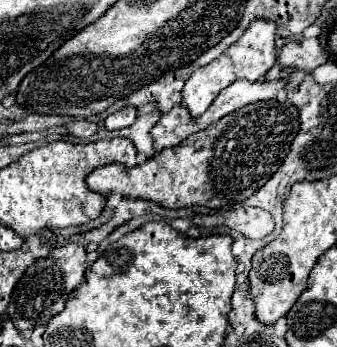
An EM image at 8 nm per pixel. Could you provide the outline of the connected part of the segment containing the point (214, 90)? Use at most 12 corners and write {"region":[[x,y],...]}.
{"region":[[256,19],[218,59],[198,67],[182,105],[202,115],[236,79],[276,63],[276,25]]}

